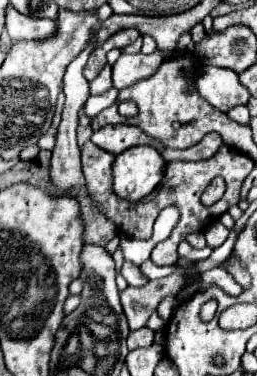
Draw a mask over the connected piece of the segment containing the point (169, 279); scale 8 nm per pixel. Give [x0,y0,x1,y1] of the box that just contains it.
[120,272,194,330]

